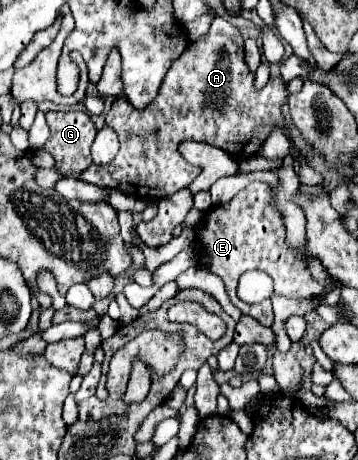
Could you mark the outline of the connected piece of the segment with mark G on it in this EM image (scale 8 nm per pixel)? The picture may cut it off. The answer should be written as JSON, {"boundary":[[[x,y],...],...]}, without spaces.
{"boundary":[[[46,112],[50,138],[44,146],[56,160],[64,176],[78,178],[90,164],[90,146],[96,138],[96,126],[86,112]]]}

